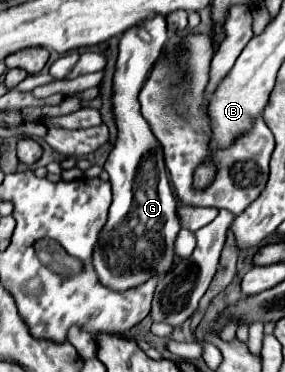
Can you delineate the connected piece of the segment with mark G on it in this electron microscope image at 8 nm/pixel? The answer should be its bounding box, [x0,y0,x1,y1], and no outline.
[93,16,181,292]

